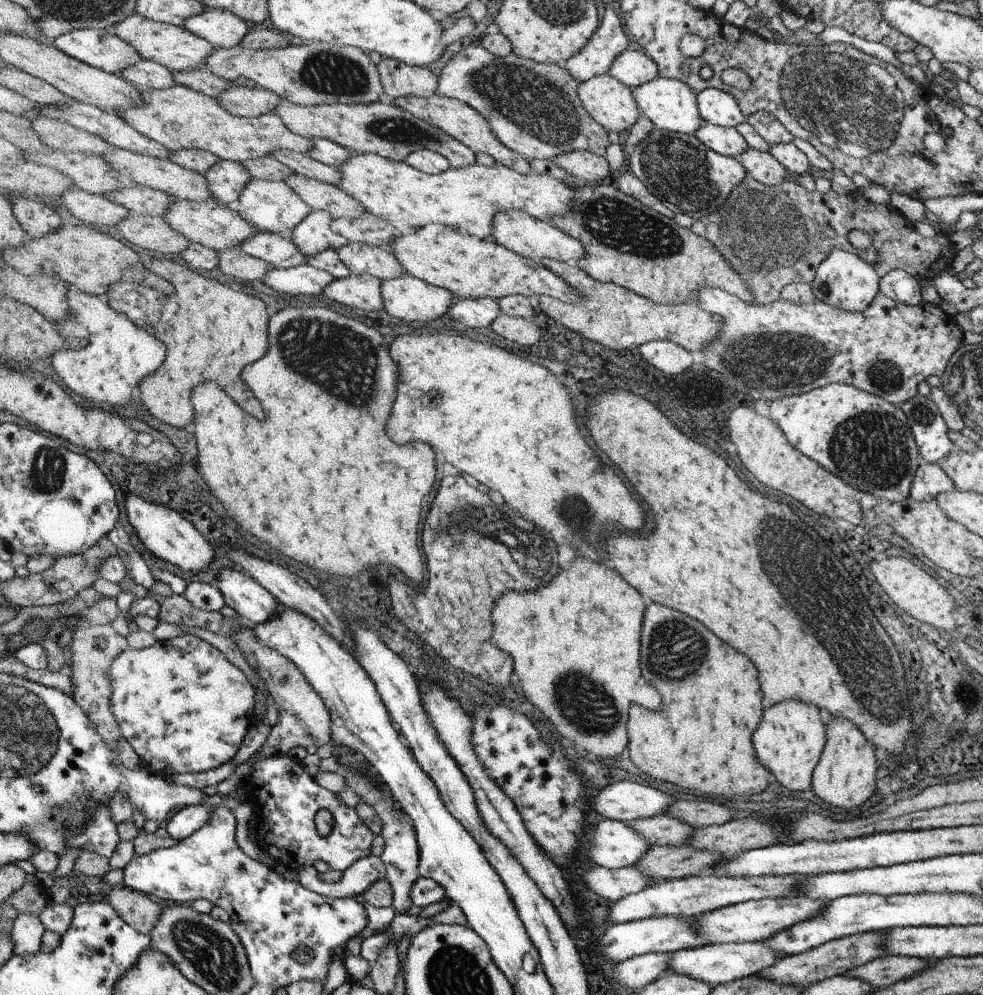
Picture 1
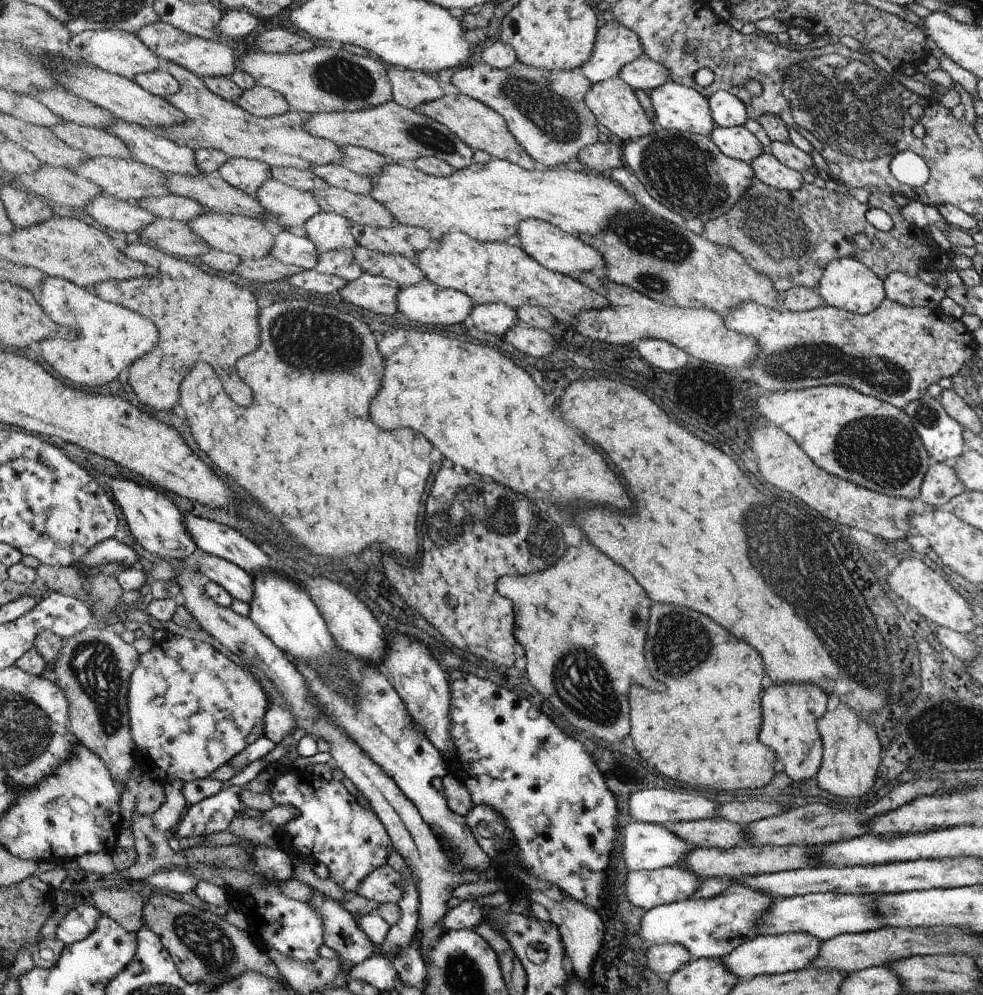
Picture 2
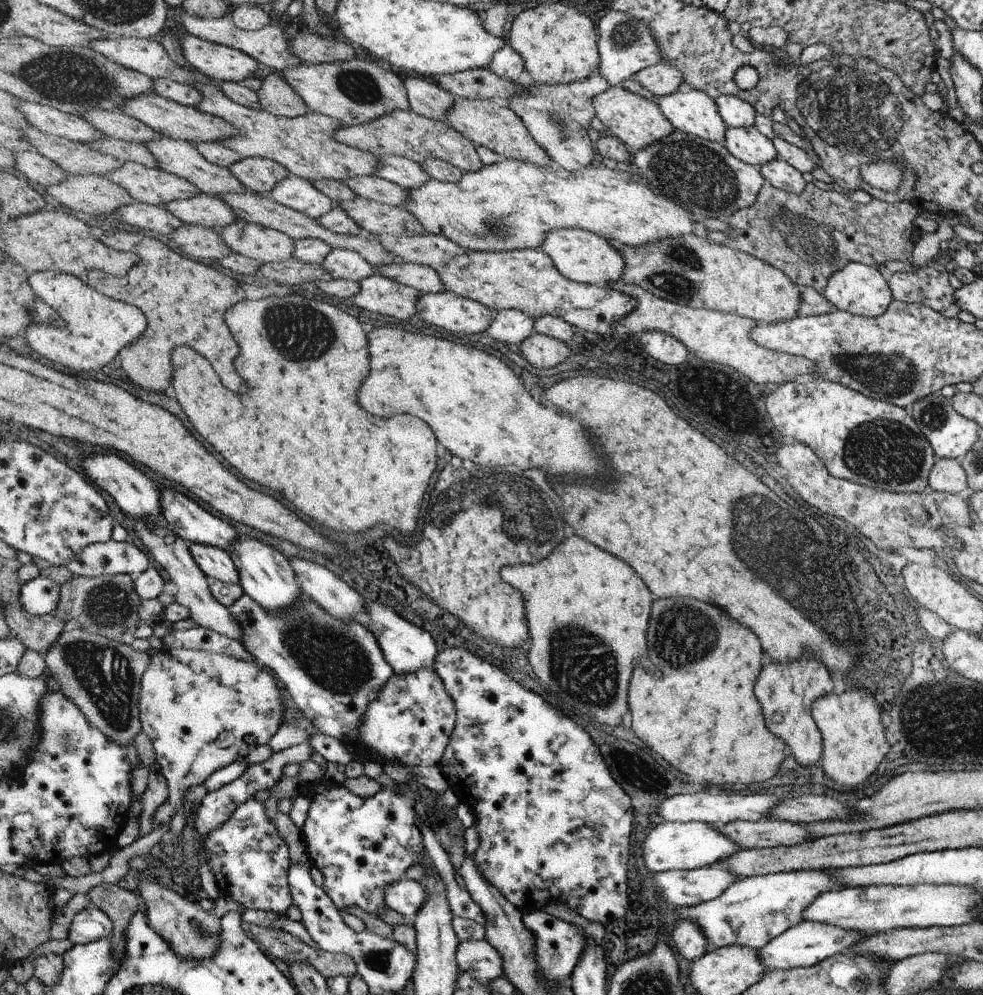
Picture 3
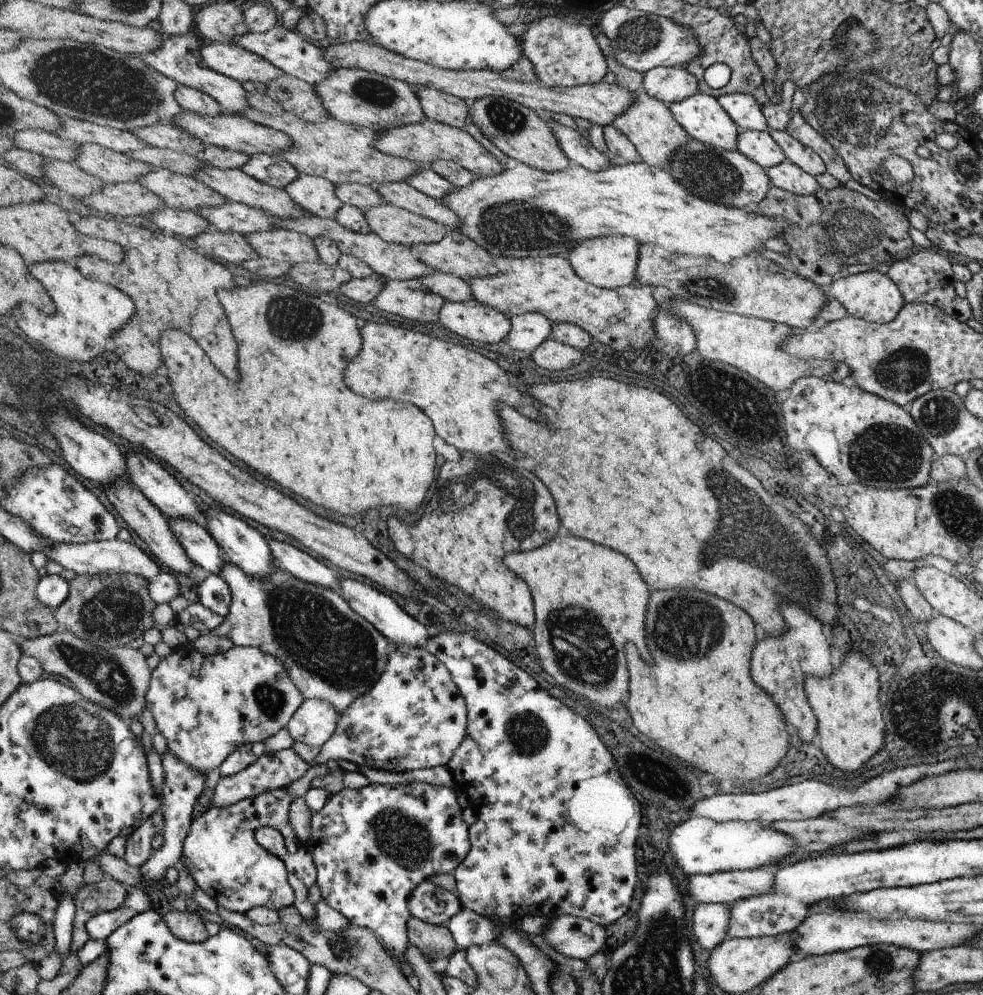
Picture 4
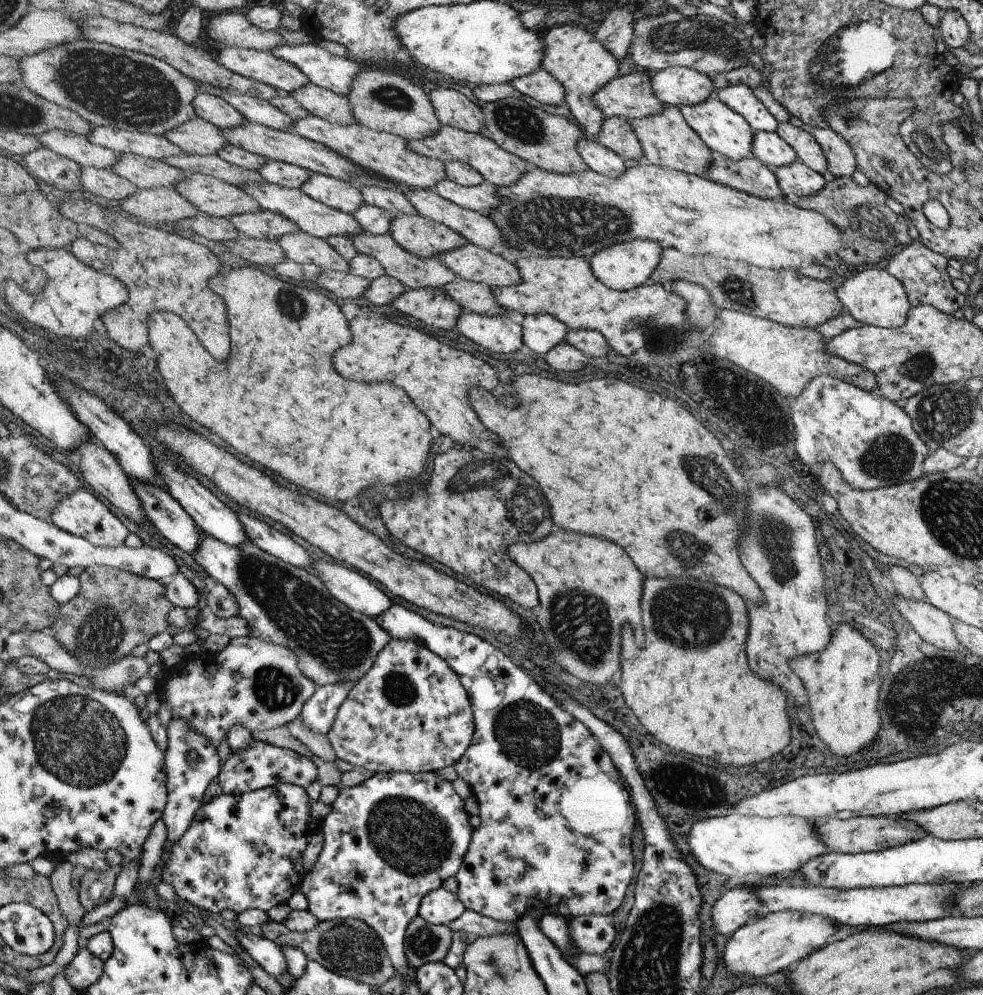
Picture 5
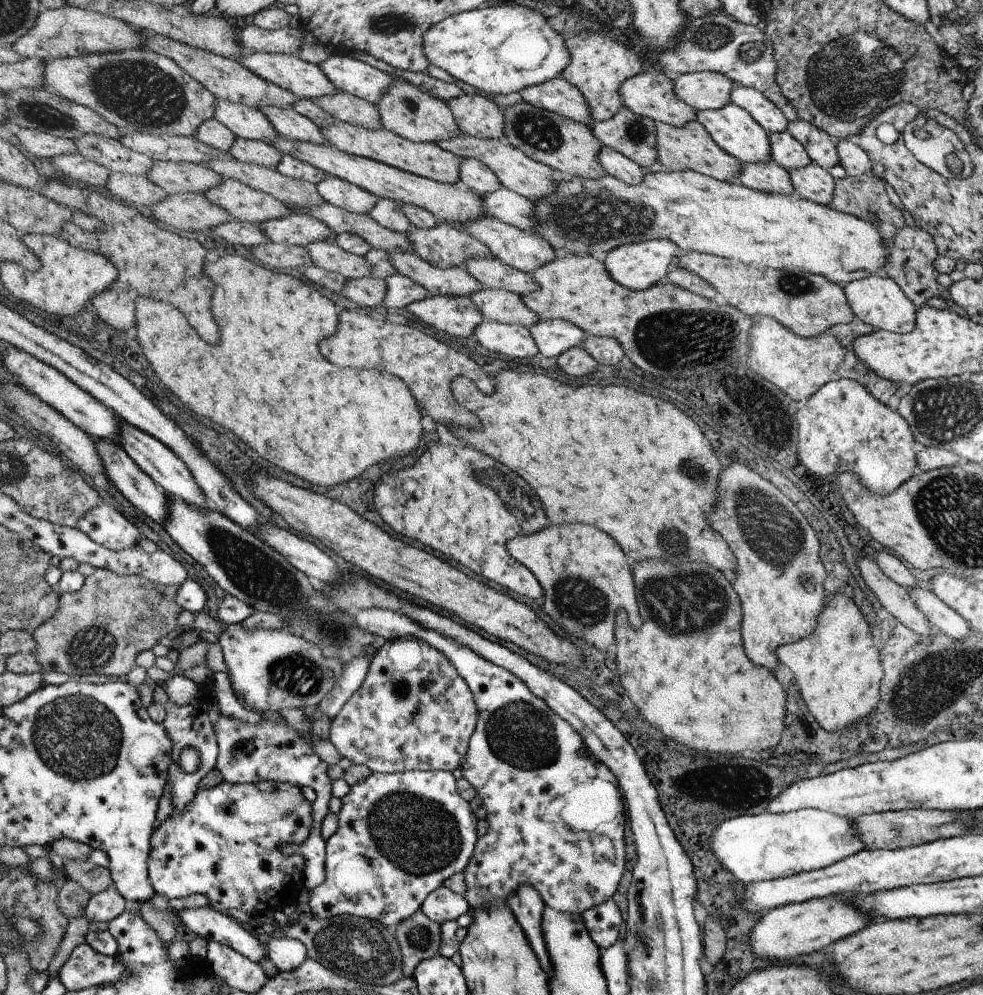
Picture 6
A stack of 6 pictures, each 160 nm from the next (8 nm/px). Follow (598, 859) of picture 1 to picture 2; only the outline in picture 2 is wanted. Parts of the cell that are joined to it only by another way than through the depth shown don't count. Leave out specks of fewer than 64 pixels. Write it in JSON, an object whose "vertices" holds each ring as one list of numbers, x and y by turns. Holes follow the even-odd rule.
{"vertices":[[636,821,622,829,624,829,624,860,630,871,653,871,678,865,689,856,693,848,696,848,665,825]]}

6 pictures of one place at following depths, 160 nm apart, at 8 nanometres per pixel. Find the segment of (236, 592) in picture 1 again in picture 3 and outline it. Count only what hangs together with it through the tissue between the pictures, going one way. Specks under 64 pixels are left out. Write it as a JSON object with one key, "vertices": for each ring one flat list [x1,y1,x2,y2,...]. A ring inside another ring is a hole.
{"vertices":[[191,543,189,549,202,572,212,581,218,579,225,583,239,582,239,571,228,550,204,543]]}

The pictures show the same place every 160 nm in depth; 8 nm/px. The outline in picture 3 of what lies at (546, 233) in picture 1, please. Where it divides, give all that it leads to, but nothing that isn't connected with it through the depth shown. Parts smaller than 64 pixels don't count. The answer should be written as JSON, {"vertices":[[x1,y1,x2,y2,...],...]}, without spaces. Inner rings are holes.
{"vertices":[[558,229,548,234,543,246,540,247,549,254,557,266,557,270,569,279,579,283,588,283,599,287,608,287,611,283,620,281,626,262,616,248,616,244,604,240,602,236,582,229]]}

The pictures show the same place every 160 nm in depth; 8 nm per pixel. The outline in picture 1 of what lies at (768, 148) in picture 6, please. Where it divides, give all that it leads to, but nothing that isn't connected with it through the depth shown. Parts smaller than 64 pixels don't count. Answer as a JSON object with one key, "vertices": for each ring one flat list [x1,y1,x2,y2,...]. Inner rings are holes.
{"vertices":[[658,76,654,81,634,87,633,90,640,112,654,123,656,129,694,135,704,124,699,110,698,95,685,82]]}

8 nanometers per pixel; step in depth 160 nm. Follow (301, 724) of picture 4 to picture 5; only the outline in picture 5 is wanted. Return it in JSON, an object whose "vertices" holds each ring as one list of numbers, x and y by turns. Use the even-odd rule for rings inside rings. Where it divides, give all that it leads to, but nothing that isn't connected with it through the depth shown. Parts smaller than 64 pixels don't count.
{"vertices":[[352,681,318,686,316,693,307,701,300,714,307,729,326,735,332,728,340,705,346,700,352,687]]}

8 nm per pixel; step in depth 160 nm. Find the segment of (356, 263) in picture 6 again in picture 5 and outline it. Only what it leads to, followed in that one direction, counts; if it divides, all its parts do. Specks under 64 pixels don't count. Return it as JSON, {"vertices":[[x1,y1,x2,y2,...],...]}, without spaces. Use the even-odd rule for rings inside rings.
{"vertices":[[298,231,285,235,278,242,290,261,319,266,328,272,351,272,349,261,340,256,326,239]]}

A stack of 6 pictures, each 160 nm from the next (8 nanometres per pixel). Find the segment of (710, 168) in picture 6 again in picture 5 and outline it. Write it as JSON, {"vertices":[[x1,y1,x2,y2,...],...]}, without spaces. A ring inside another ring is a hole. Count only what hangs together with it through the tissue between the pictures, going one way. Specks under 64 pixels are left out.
{"vertices":[[668,105,655,117,644,117,630,121,638,140,642,145,650,164,665,169,684,171,693,175,706,177,713,164,713,151,703,142,700,134,687,122,679,107]]}

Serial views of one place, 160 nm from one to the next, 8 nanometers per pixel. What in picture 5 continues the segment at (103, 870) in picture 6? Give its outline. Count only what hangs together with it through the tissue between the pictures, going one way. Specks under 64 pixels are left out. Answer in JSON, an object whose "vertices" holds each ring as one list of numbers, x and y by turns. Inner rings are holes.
{"vertices":[[112,867,107,871,87,870,81,877,82,902,89,910,106,904,114,895,121,869]]}

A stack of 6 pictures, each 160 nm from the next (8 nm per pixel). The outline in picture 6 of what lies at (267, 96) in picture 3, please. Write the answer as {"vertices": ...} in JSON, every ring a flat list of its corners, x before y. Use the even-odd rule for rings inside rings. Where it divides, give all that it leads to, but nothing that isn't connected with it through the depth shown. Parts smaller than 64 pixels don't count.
{"vertices":[[338,92,316,99,316,102,330,113,336,122,350,123,367,129,382,129,381,114,375,103,360,97]]}

